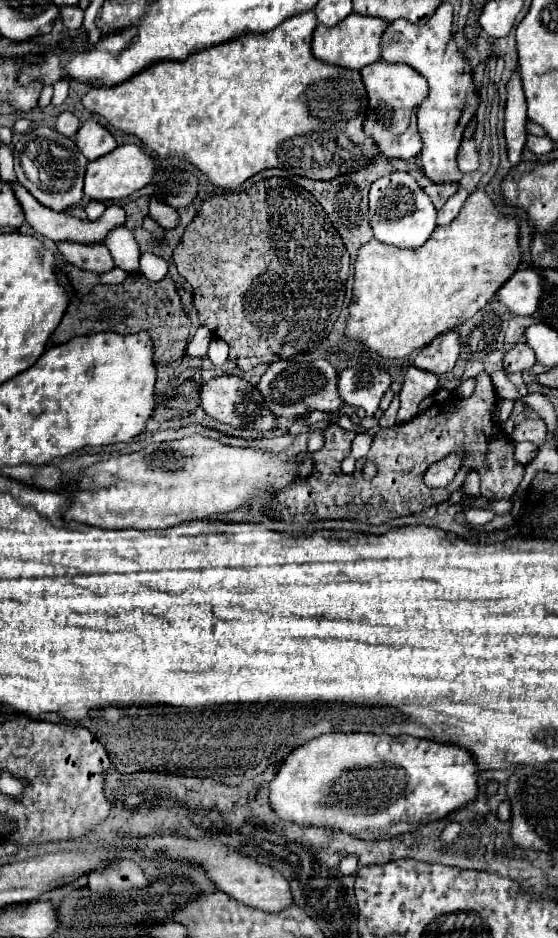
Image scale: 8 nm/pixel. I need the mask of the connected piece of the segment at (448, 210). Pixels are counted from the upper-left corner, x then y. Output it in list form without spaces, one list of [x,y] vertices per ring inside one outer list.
[[[459,188],[459,192],[453,194],[453,196],[445,202],[445,206],[439,210],[439,214],[437,214],[437,226],[447,226],[451,220],[455,220],[457,214],[459,214],[459,210],[463,208],[467,196],[469,196],[469,192],[467,192],[465,188]]]

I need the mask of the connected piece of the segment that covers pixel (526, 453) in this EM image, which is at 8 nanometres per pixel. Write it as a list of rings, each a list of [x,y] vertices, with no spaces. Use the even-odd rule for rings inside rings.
[[[515,444],[515,458],[521,464],[527,464],[531,458],[535,458],[537,450],[539,450],[537,444]]]

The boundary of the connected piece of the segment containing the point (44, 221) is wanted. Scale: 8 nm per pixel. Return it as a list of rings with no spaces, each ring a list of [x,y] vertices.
[[[13,182],[13,184],[15,184],[15,192],[17,192],[17,196],[19,196],[19,202],[23,204],[23,212],[25,212],[27,222],[33,226],[33,230],[35,230],[37,234],[41,234],[41,236],[45,236],[45,238],[49,238],[49,240],[53,240],[53,242],[101,244],[113,228],[123,226],[125,220],[127,220],[125,210],[123,210],[121,206],[117,206],[117,204],[109,206],[109,208],[103,212],[103,216],[101,216],[99,220],[95,220],[95,222],[91,222],[91,220],[83,220],[83,218],[77,218],[77,216],[69,214],[69,212],[53,212],[51,208],[45,208],[43,204],[39,204],[39,202],[37,202],[37,200],[35,200],[25,188],[19,188],[19,182]]]

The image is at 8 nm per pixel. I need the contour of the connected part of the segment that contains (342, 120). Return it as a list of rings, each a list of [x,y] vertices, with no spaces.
[[[301,12],[295,14],[287,20],[283,20],[277,28],[273,28],[267,34],[259,34],[259,36],[241,36],[235,38],[233,42],[227,44],[219,44],[219,46],[211,46],[203,52],[195,52],[191,54],[185,62],[159,62],[153,64],[151,68],[147,68],[145,72],[139,72],[137,76],[133,76],[131,80],[117,84],[115,88],[91,88],[89,94],[85,94],[83,98],[83,106],[99,116],[103,116],[105,120],[109,120],[117,130],[123,130],[127,134],[135,134],[145,146],[149,146],[161,160],[187,160],[191,164],[195,164],[201,172],[207,174],[207,178],[221,188],[237,188],[241,186],[247,178],[255,176],[261,170],[267,168],[283,168],[295,176],[303,176],[303,178],[311,178],[311,180],[333,180],[341,174],[351,174],[351,172],[359,172],[363,168],[367,168],[381,152],[375,144],[375,140],[371,140],[371,136],[367,136],[363,132],[363,122],[367,118],[367,108],[369,108],[369,100],[367,100],[367,90],[363,86],[363,78],[359,72],[343,68],[343,66],[331,66],[327,62],[321,62],[313,56],[311,52],[311,40],[313,40],[313,30],[317,26],[317,18],[311,12]]]

